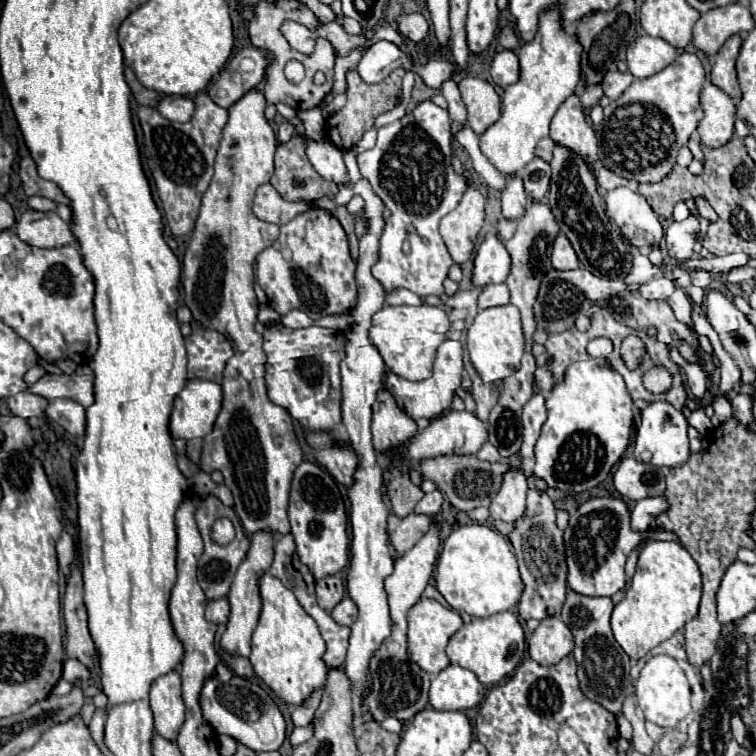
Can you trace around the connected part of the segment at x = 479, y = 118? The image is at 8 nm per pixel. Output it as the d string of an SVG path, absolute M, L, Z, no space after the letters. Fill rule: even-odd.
M473 76L461 78L459 90L467 106L467 114L469 114L467 122L475 130L475 134L481 136L491 124L499 120L501 100L489 82L473 78Z

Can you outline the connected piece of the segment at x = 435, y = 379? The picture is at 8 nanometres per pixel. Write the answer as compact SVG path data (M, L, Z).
M445 340L437 348L437 358L435 358L435 364L433 364L433 376L431 378L421 380L421 382L409 382L409 380L393 374L391 370L387 370L387 374L385 374L385 388L393 394L397 406L407 416L411 416L413 420L419 420L419 418L433 420L433 418L441 416L445 408L451 406L453 394L461 386L461 374L463 374L463 348L461 348L461 342Z

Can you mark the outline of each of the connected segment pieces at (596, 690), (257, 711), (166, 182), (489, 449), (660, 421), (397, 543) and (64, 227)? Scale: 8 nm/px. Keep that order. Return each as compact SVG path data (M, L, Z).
M567 592L567 602L563 604L563 622L569 626L569 630L575 636L575 650L573 656L577 660L577 678L581 684L583 694L601 704L605 710L615 714L617 718L623 714L623 700L627 696L625 686L629 682L631 672L631 658L623 652L623 648L617 644L611 632L611 612L613 602L611 598L589 598L579 596L575 592Z
M233 676L225 686L217 678L209 678L201 692L201 708L205 720L225 736L235 738L239 744L251 748L253 752L271 752L279 750L285 740L285 720L277 704L265 688L249 682L247 678Z
M201 92L195 96L195 114L187 124L171 122L163 118L155 108L147 106L141 106L137 116L143 130L147 166L151 168L167 224L173 236L189 234L199 214L201 196L213 178L213 162L221 140L221 130L227 122L227 110L217 106L207 96L207 92Z
M489 442L483 444L483 448L477 452L477 458L479 458L479 460L487 460L487 462L497 462L497 460L501 460L497 448L495 448L493 444L489 444Z
M659 400L649 404L641 412L641 426L635 434L633 456L639 462L649 462L653 466L683 466L689 458L689 438L687 438L687 420L675 410L667 400Z
M409 514L409 516L401 518L395 524L395 528L391 530L391 544L393 544L395 552L401 556L407 550L411 550L423 538L423 534L429 530L431 522L433 520L429 516L419 516L419 514Z
M27 210L17 222L17 234L23 242L39 248L77 246L77 238L71 226L55 212Z

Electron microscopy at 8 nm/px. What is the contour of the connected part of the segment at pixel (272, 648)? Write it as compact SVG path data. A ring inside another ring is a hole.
M269 572L261 576L261 618L253 632L251 664L255 674L275 692L279 700L291 706L301 706L315 690L327 682L327 664L323 660L325 640L317 628L317 622L303 610L295 594L283 586L283 582Z

